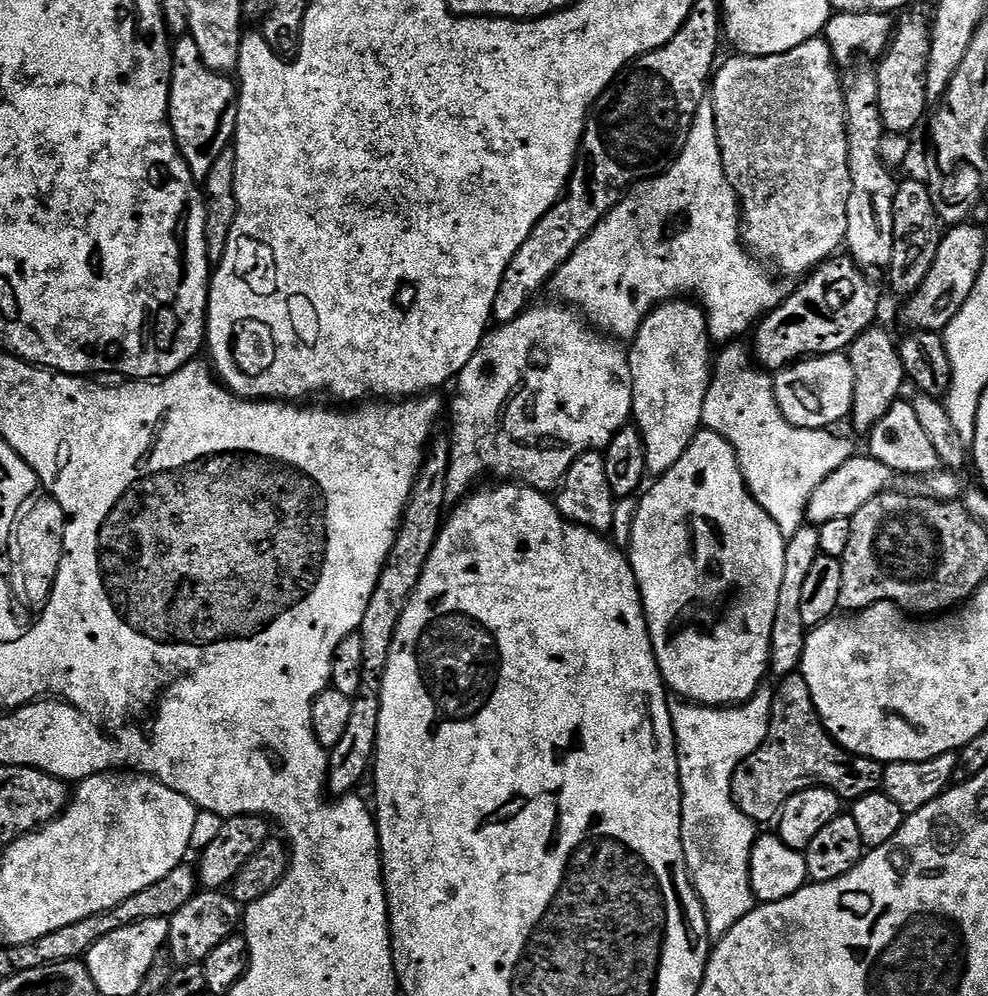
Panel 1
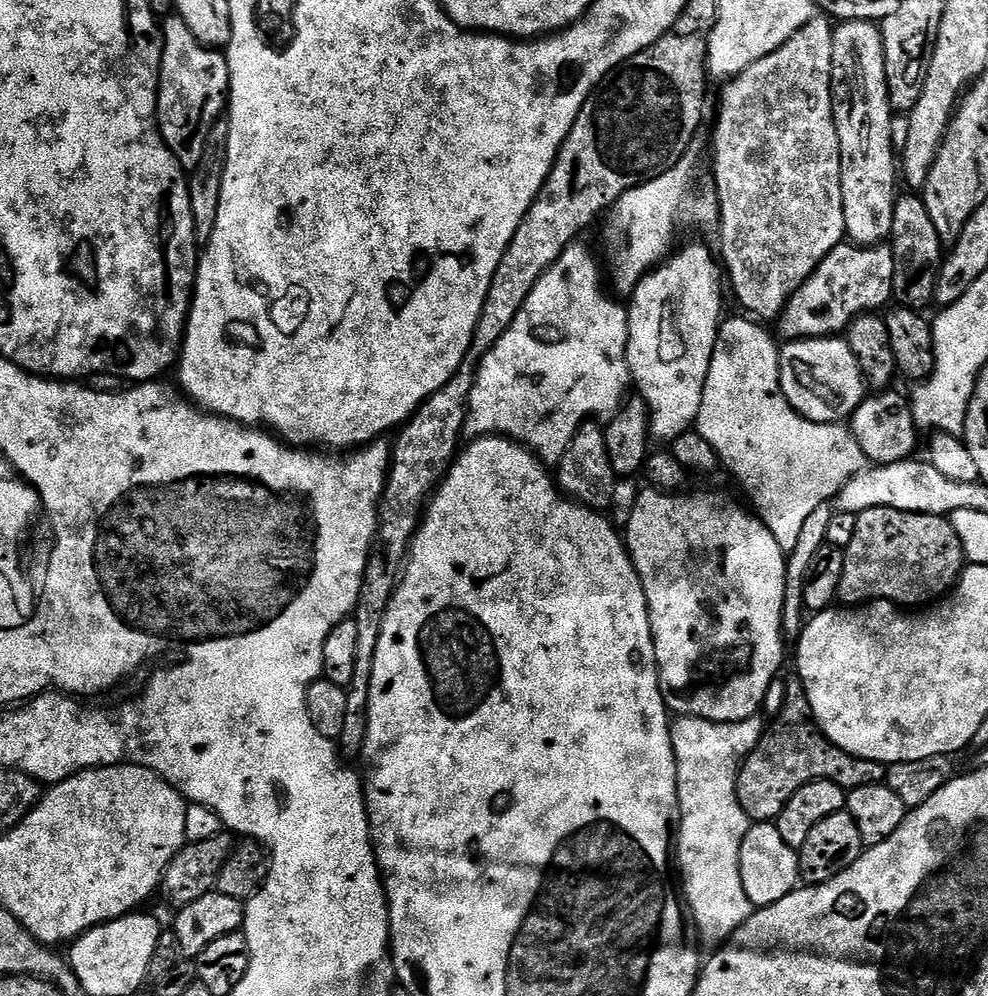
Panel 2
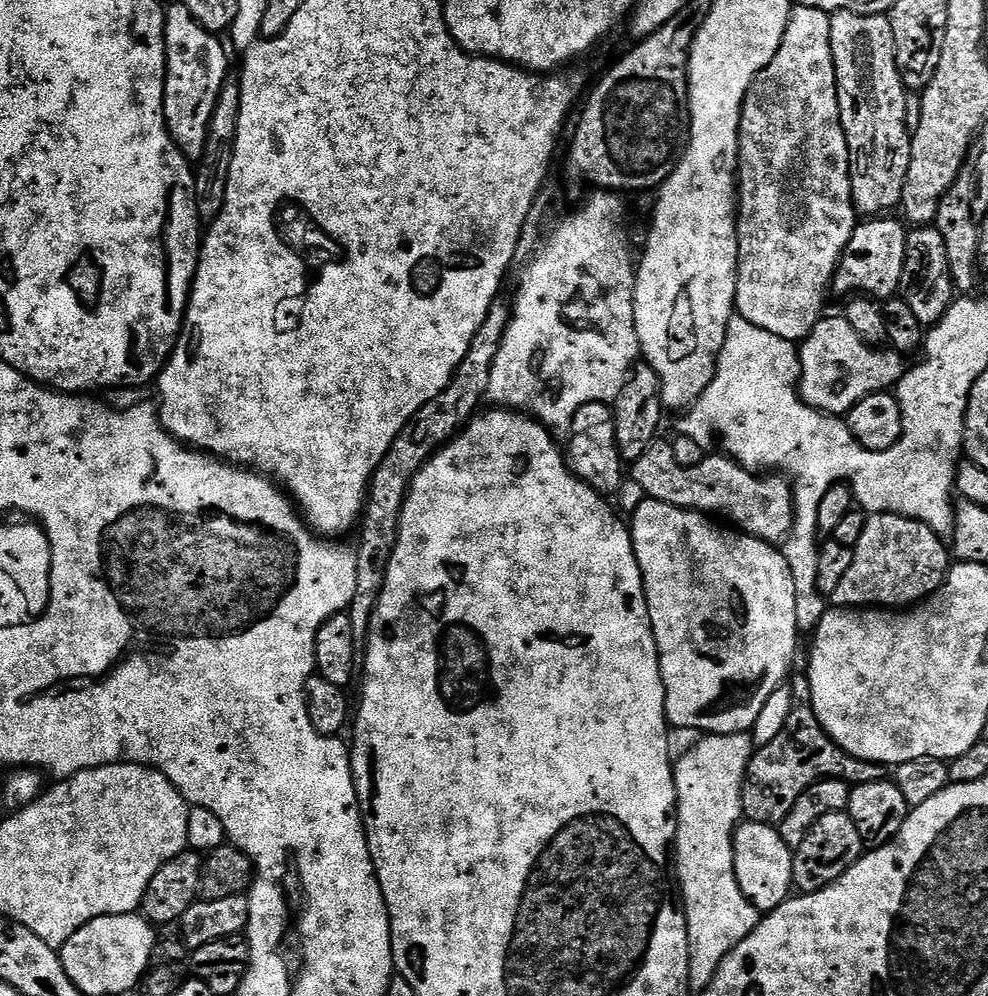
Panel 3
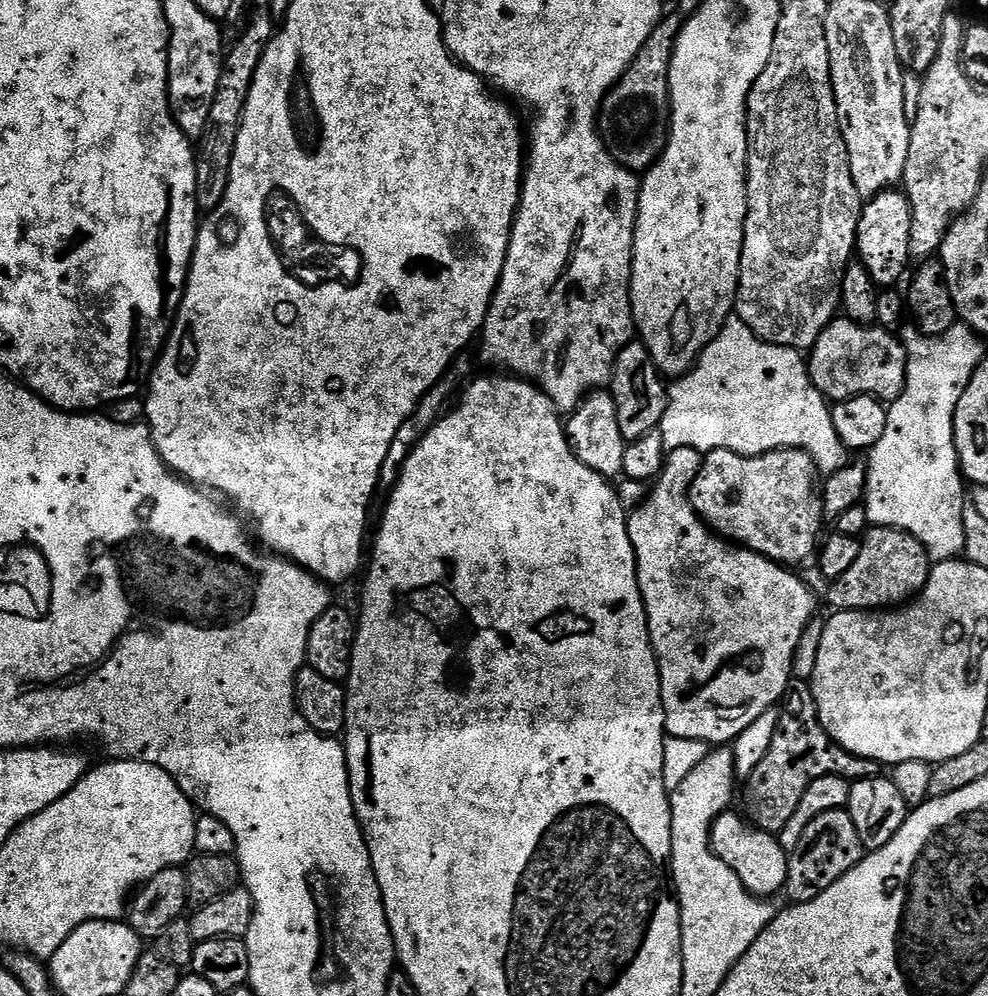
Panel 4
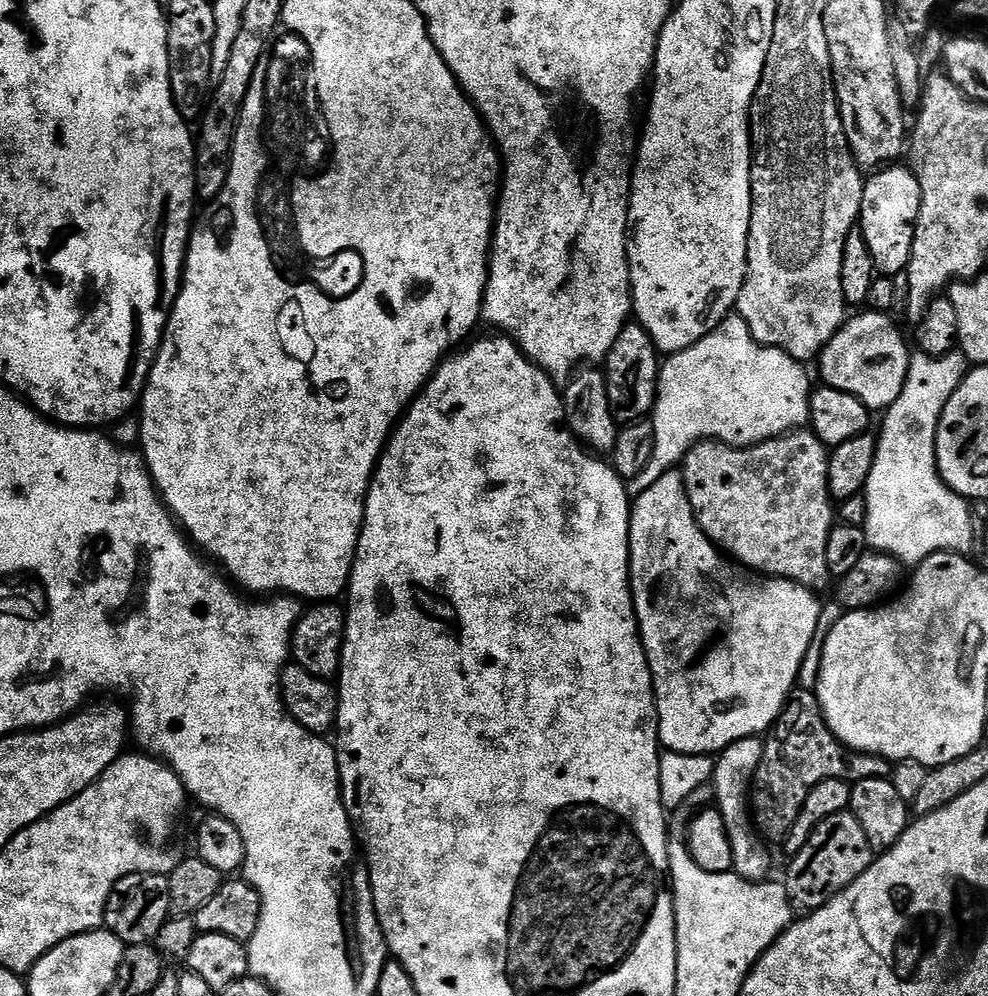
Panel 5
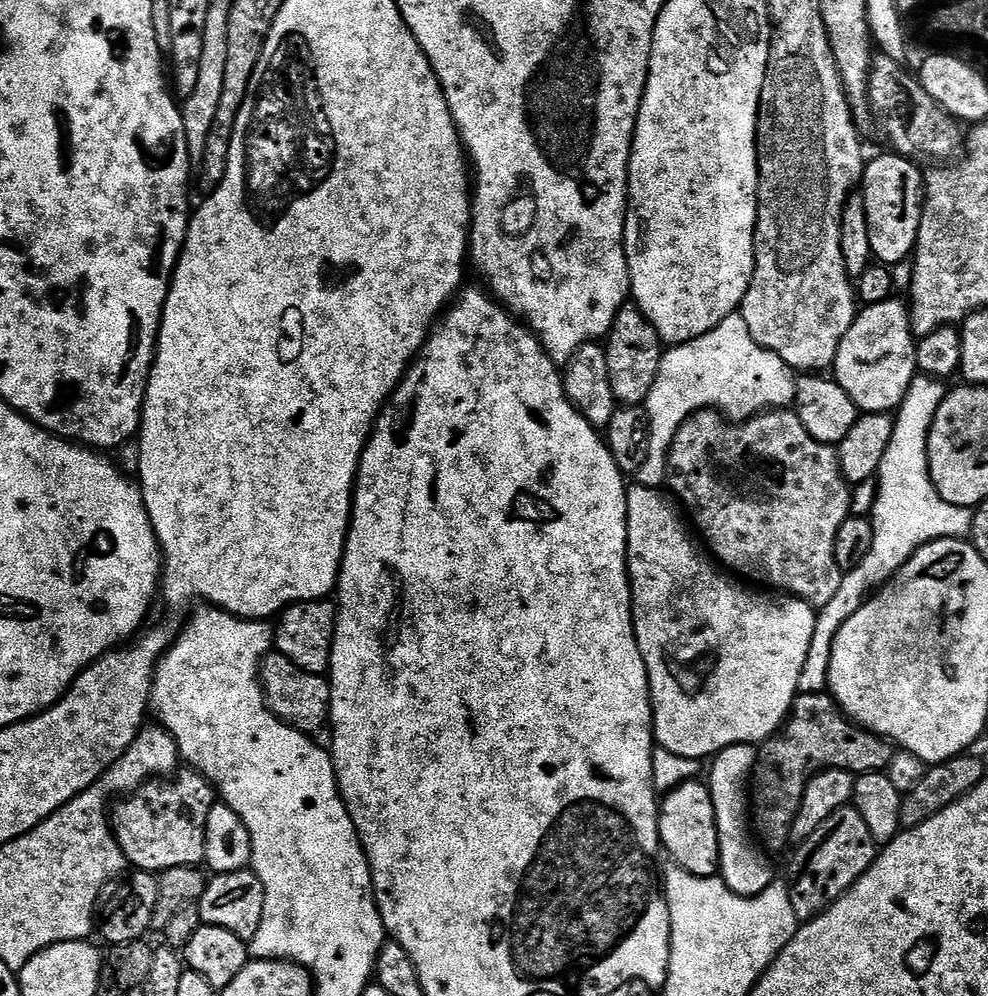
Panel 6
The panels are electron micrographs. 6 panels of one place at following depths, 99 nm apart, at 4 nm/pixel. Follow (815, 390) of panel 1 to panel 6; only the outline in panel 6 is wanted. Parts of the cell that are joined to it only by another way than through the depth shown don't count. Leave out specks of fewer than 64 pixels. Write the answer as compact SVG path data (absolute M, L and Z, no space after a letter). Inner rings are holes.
M893 298L881 304L861 307L856 321L846 332L836 355L834 379L850 394L861 413L899 409L912 381L918 375L918 340L912 330L912 314L907 303Z

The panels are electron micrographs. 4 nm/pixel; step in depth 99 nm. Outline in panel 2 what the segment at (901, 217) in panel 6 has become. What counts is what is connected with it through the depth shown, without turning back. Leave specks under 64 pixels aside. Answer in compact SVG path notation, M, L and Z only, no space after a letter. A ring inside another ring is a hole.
M842 242L826 254L826 258L810 274L807 282L795 292L788 305L778 317L781 341L813 340L823 336L840 336L859 316L879 313L889 307L892 300L892 283L894 282L894 254L887 243L875 246L861 246L851 242Z

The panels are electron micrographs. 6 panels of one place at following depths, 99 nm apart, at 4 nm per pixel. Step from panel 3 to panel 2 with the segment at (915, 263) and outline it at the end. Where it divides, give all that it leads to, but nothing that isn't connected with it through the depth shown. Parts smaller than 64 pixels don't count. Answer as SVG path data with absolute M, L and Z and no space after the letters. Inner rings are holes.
M908 194L912 196L901 195L894 206L894 226L892 227L892 234L890 237L890 247L894 254L894 282L892 283L892 300L901 308L915 308L917 310L927 309L927 304L930 305L936 298L936 280L940 277L940 266L942 263L942 245L940 243L940 235L938 230L934 230L934 222L930 218L930 214L926 211L923 199L916 194Z

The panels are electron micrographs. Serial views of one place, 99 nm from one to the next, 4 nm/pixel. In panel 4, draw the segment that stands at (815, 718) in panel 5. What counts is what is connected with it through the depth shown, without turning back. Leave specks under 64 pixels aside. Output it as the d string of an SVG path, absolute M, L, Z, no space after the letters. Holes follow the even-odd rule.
M796 678L789 683L783 697L774 730L774 742L770 742L766 758L754 766L754 774L746 777L745 784L748 785L742 788L743 811L747 819L763 832L779 834L782 826L790 822L794 810L798 810L798 802L802 802L802 794L806 794L810 782L827 776L841 776L850 781L865 780L883 776L885 772L885 765L879 764L877 760L854 756L841 744L833 744L832 737L820 725L820 715L816 712L809 681Z

